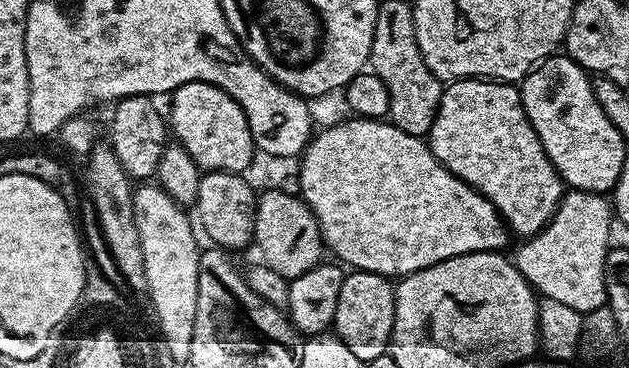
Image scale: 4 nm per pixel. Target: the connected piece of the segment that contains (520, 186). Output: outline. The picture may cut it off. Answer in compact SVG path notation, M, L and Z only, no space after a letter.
M458 78L456 82L448 83L441 91L441 103L427 141L433 155L453 175L479 191L504 218L506 227L516 237L518 234L518 239L528 240L548 226L549 219L561 202L563 183L535 128L527 120L521 103L521 91L516 85L484 78Z

